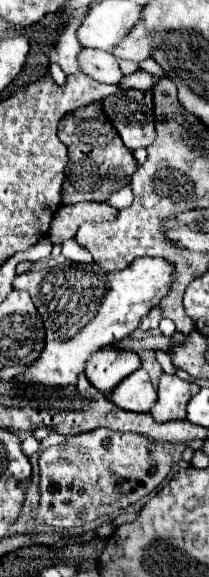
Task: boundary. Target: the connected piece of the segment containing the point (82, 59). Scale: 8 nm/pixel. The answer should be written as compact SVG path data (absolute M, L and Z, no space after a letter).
M81 49L81 53L77 55L77 63L87 77L99 83L117 85L123 79L117 59L111 53L105 53L101 49Z

